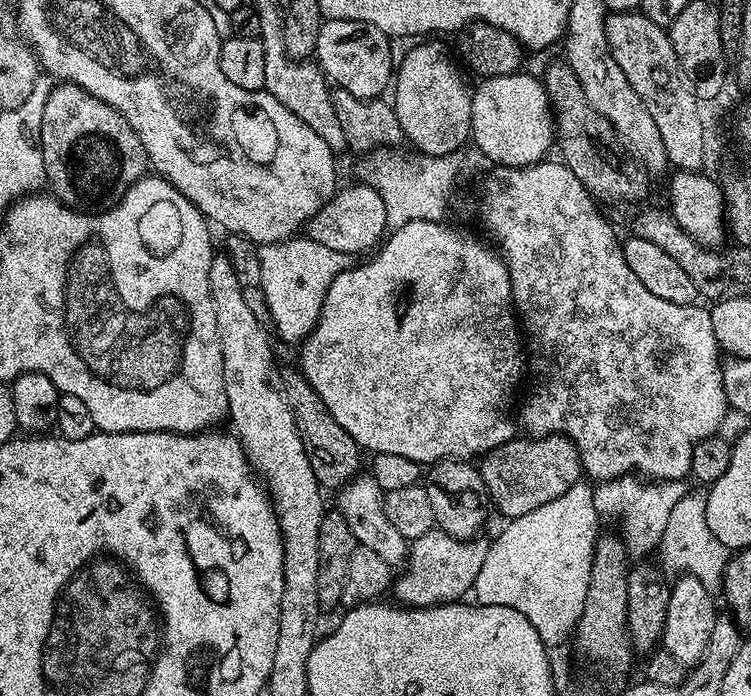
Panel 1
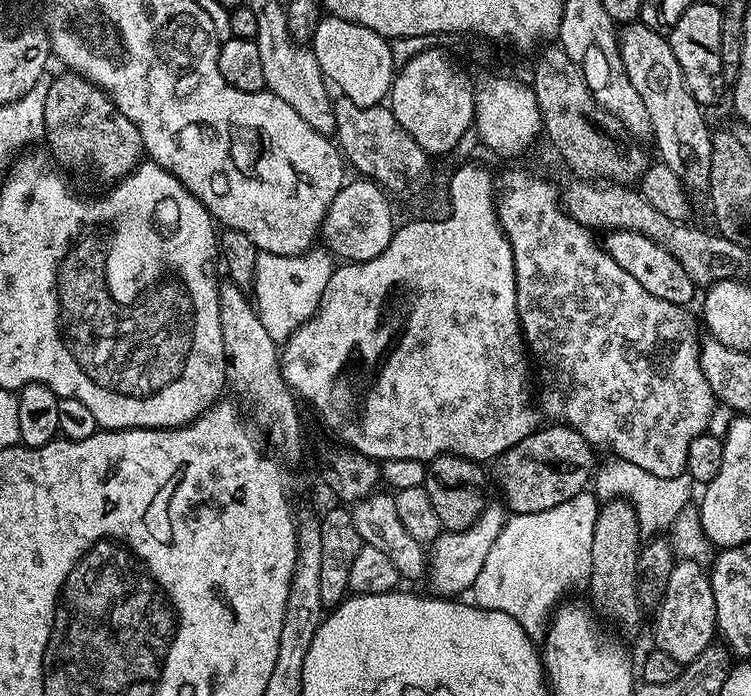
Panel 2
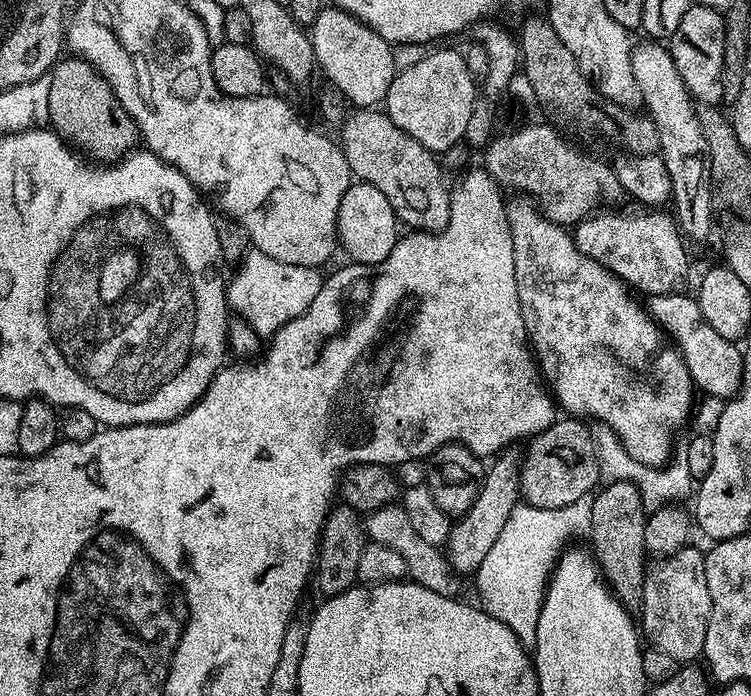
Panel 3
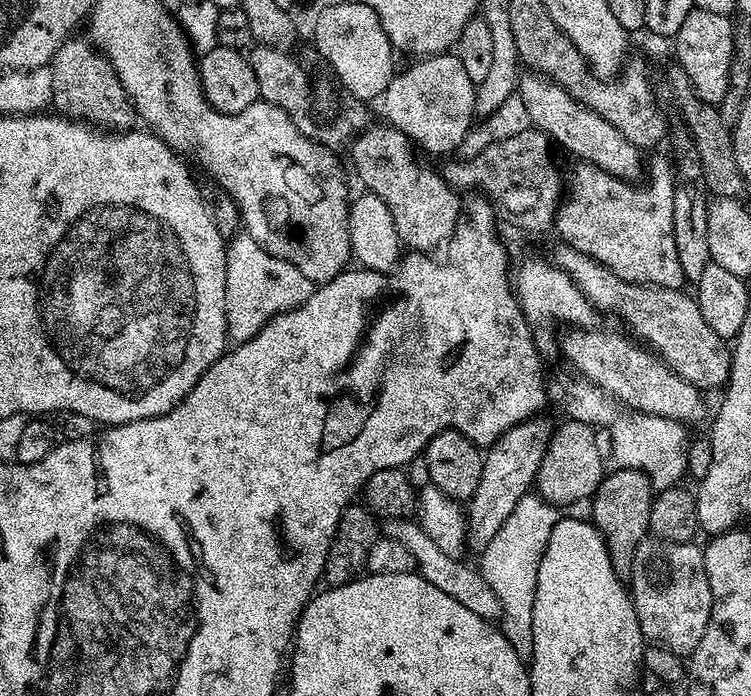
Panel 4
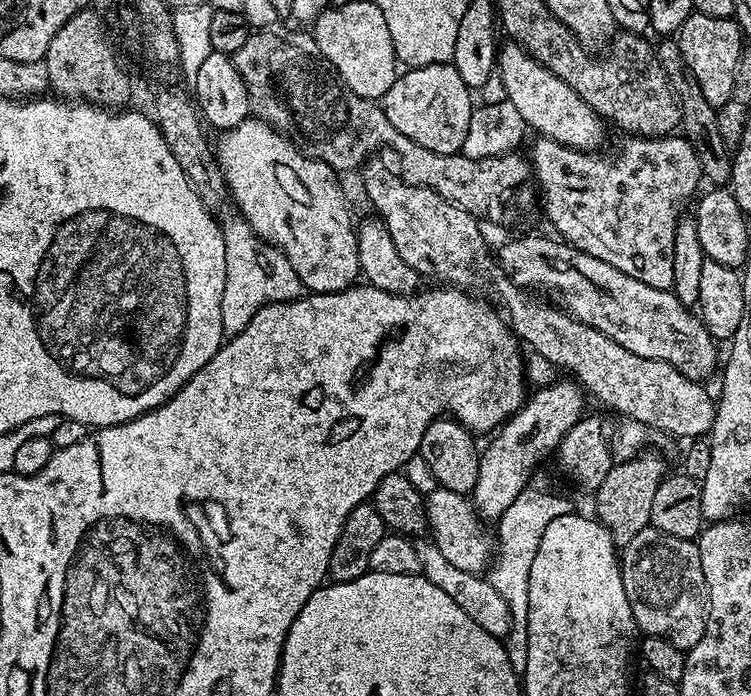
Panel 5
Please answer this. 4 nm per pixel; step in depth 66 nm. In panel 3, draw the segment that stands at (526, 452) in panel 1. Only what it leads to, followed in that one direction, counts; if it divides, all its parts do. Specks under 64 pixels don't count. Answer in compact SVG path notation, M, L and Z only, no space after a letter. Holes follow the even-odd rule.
M557 419L532 441L532 453L520 475L520 491L523 499L535 508L565 508L585 499L601 483L591 427L583 419Z

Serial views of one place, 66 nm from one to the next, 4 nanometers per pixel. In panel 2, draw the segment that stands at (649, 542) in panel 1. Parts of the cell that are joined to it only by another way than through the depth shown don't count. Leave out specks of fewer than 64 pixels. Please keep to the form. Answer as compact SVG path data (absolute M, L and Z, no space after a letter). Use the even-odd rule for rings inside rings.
M609 456L602 460L595 469L592 488L595 495L602 500L625 498L629 499L636 508L638 514L640 531L643 535L655 535L662 527L671 527L680 512L689 507L691 503L692 488L694 482L686 472L669 477L664 480L655 478L651 472L638 470L636 466L624 464L617 456Z

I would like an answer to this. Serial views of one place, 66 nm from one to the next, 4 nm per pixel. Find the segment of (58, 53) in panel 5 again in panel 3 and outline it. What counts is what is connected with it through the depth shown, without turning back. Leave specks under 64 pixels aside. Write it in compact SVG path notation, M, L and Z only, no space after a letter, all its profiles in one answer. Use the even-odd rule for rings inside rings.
M76 54L69 57L69 60L57 60L50 72L52 81L48 120L51 127L61 136L73 141L81 140L100 152L123 153L131 149L135 145L132 143L138 140L138 129L122 102L116 97L108 77L87 58Z

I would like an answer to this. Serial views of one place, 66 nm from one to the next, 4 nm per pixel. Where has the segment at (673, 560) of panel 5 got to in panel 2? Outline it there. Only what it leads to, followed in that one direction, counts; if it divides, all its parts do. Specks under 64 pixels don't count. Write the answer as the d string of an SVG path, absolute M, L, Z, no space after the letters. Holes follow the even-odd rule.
M680 558L675 561L670 570L669 580L663 592L659 593L660 605L656 608L656 621L652 624L652 636L656 639L655 647L661 652L670 654L681 666L688 665L692 660L705 655L712 644L712 636L716 631L716 607L714 606L714 590L709 573L700 565L701 561L696 558Z

